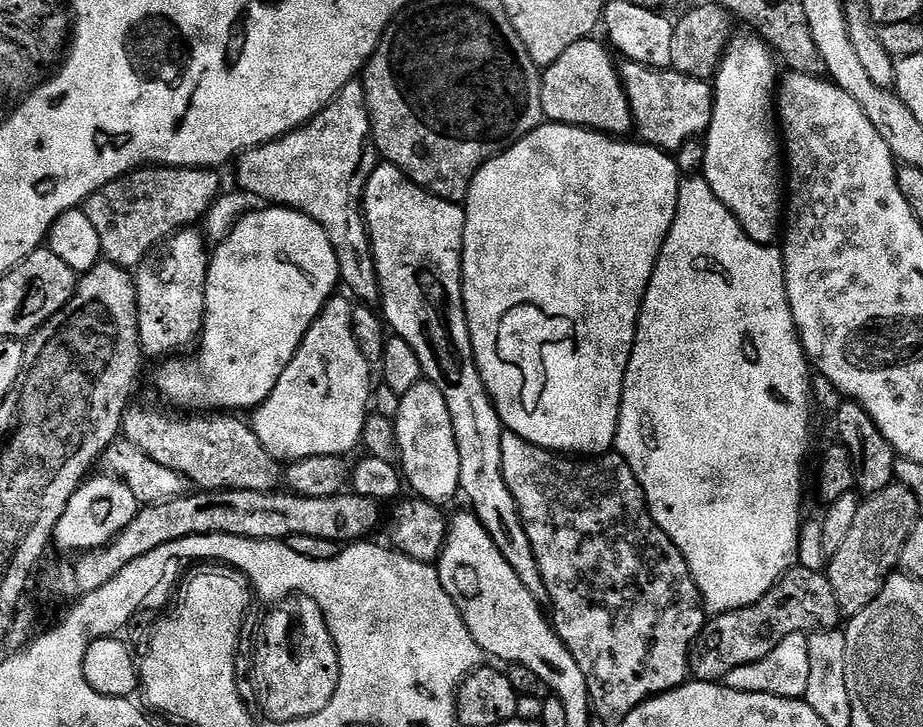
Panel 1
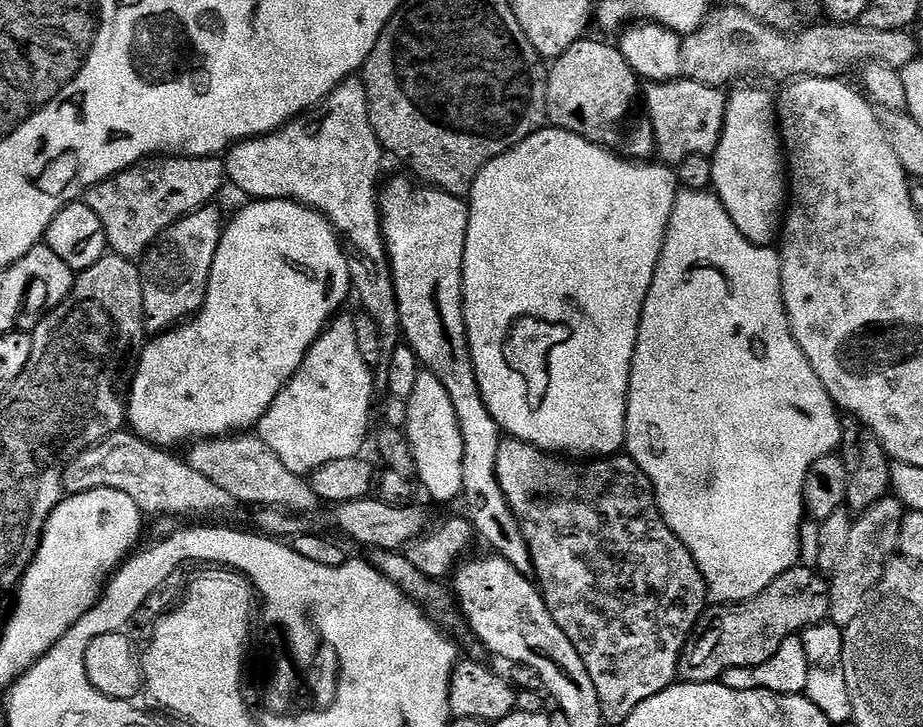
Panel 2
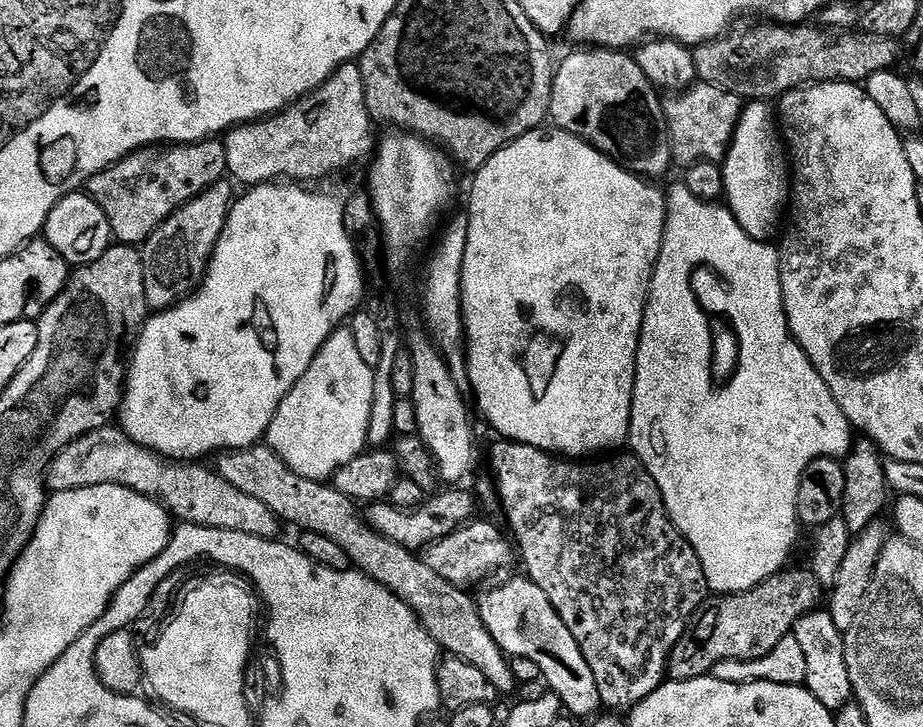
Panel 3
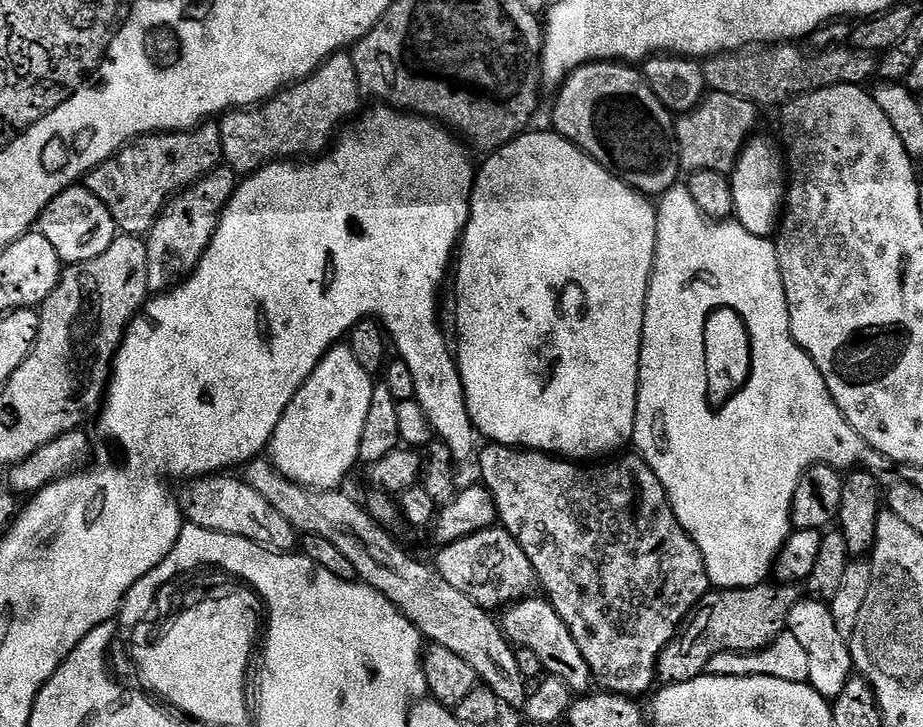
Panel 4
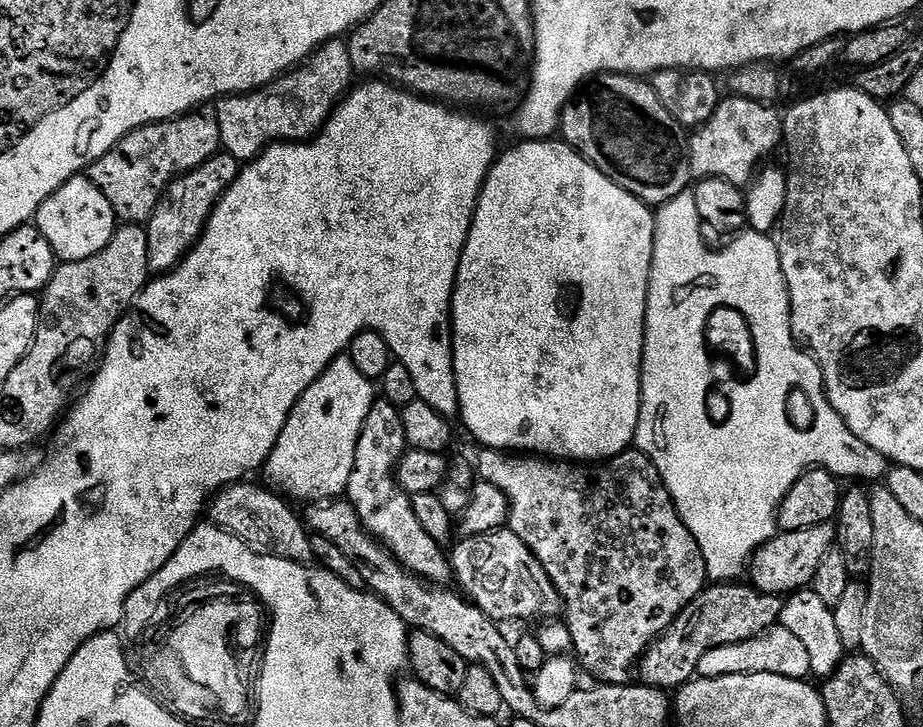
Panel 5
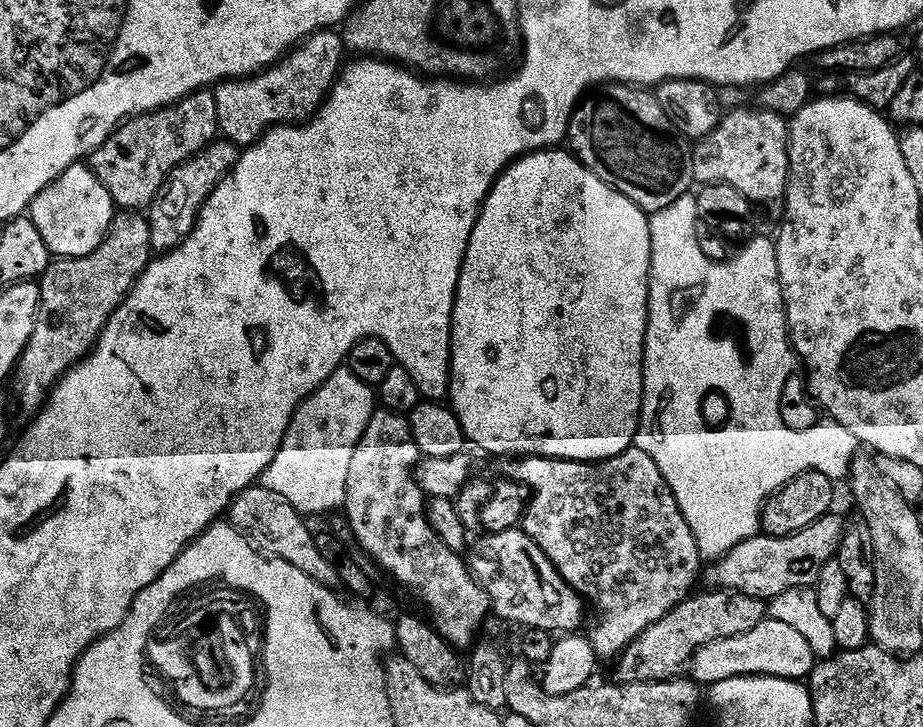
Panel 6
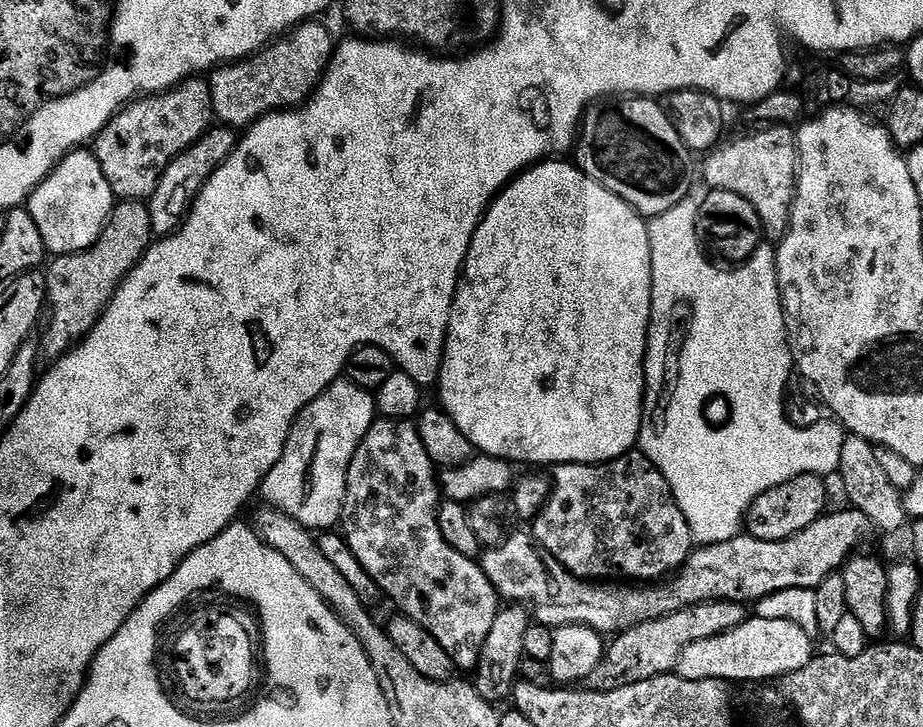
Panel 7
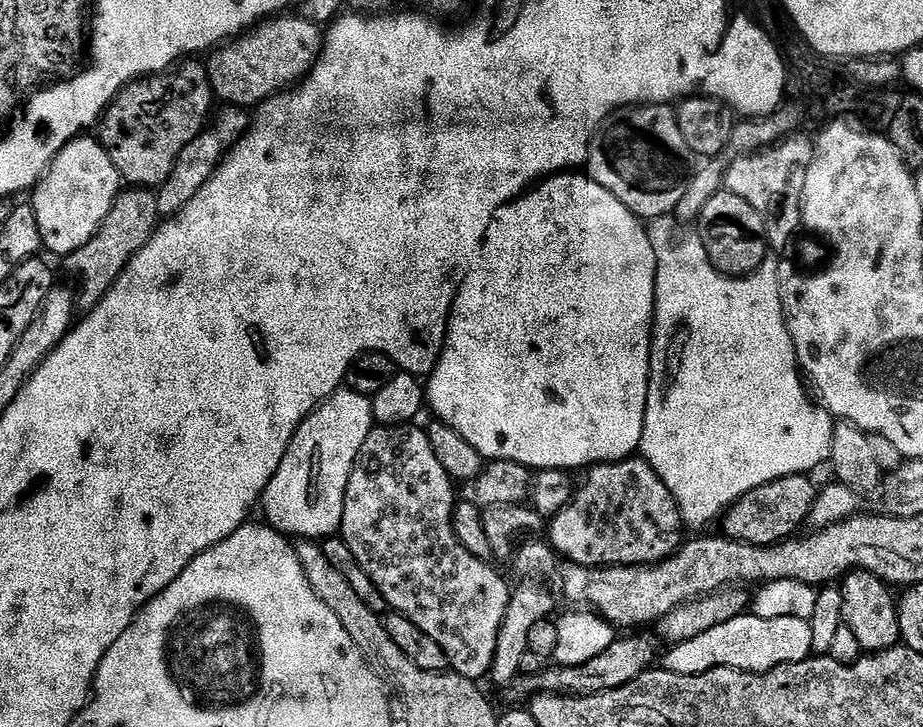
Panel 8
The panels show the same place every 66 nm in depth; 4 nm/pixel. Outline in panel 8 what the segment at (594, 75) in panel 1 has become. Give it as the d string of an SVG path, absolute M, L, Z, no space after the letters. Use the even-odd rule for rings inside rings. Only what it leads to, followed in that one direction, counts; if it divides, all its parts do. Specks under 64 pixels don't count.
M662 104L617 108L596 129L588 147L587 175L644 222L675 213L693 171L694 157L678 130L676 113Z

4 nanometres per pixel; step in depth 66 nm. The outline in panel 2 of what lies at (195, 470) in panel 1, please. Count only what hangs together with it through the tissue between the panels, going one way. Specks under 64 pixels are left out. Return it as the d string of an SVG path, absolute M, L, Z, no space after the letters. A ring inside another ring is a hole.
M229 434L198 440L191 445L186 459L198 474L210 478L221 490L226 490L237 505L252 504L267 508L282 508L286 512L312 514L318 501L311 483L297 472L286 470L282 458L262 442L256 434Z

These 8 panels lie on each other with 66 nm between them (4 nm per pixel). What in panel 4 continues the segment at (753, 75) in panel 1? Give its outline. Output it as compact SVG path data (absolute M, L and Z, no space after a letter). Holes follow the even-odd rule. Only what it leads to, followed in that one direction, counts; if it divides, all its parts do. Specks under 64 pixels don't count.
M749 139L730 173L734 190L734 220L755 236L771 237L779 229L786 199L786 160L768 140Z

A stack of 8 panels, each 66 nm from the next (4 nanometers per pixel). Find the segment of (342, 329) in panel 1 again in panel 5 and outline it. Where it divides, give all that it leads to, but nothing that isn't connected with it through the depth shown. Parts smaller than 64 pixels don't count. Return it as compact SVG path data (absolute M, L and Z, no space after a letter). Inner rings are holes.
M347 355L338 357L302 393L294 410L290 410L286 426L282 426L282 434L266 465L266 473L273 480L271 483L289 497L312 500L308 502L327 502L343 497L354 470L360 431L377 398L373 381L363 376Z

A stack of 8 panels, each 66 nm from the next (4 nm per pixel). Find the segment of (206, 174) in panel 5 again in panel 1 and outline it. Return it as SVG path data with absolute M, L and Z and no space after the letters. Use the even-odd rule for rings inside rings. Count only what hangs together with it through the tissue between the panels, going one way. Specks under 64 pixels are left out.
M199 227L183 228L168 236L164 241L152 248L144 261L134 269L136 282L136 297L140 307L140 346L145 357L160 356L168 358L180 354L183 348L188 348L199 341L204 331L204 311L206 310L206 282L208 281L208 266L210 263L210 244L205 233Z

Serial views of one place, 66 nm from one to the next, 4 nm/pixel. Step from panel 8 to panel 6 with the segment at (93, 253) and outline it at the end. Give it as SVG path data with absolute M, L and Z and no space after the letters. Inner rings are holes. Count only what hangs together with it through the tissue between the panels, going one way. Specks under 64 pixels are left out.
M140 210L117 211L102 246L94 254L73 260L53 259L39 277L40 309L34 334L14 373L16 396L29 414L39 412L56 383L88 357L96 347L100 331L112 322L112 315L134 291L136 280L144 275L153 259L150 222Z

